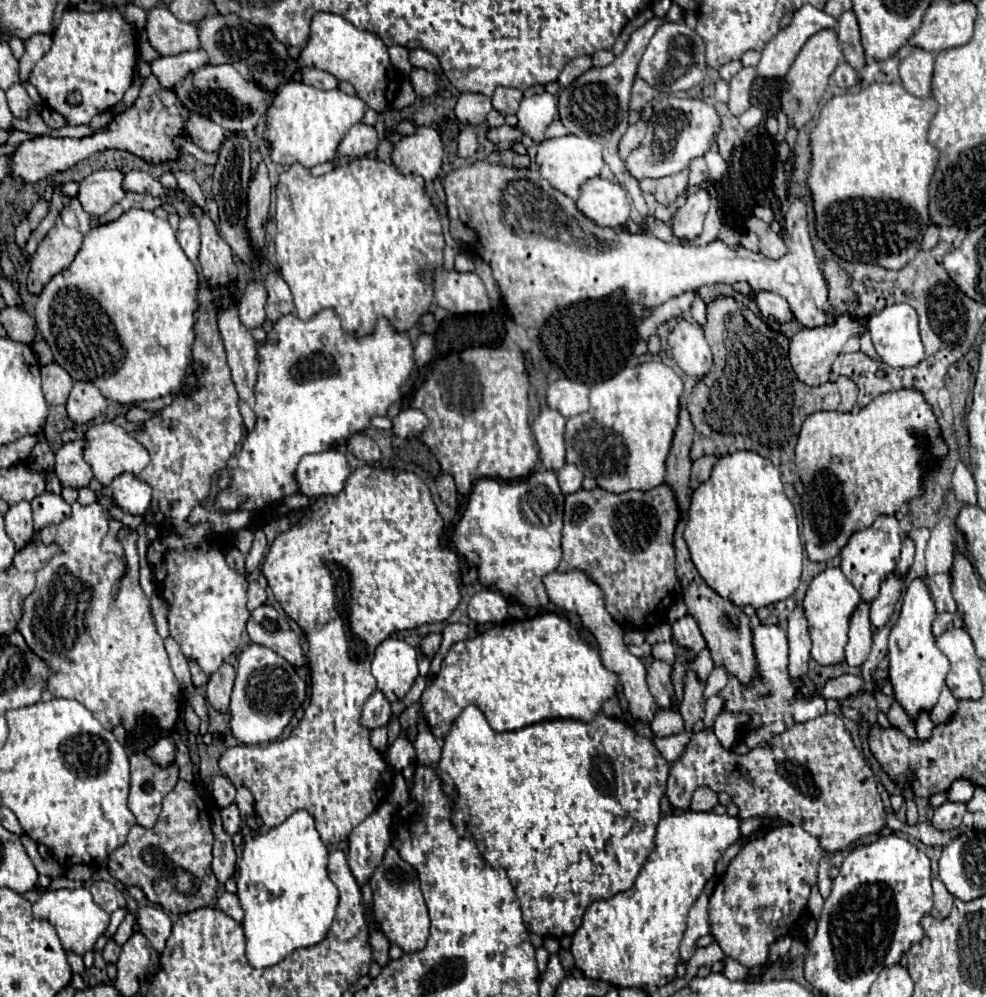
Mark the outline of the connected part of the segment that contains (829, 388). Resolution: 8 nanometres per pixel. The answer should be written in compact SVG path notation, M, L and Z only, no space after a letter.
M722 296L708 304L708 324L704 326L704 336L714 354L714 368L694 386L692 394L686 400L688 412L696 428L690 458L694 460L694 458L700 458L702 454L722 456L720 452L732 454L738 450L760 452L760 456L770 458L780 468L784 490L790 498L794 498L796 496L794 484L798 480L798 474L794 474L796 472L794 446L796 446L796 438L802 422L806 420L806 416L818 410L850 412L856 404L856 394L858 394L856 384L846 376L840 376L836 382L826 382L816 388L802 384L796 378L788 360L790 340L782 332L774 332L764 320L760 320L754 312L750 312L744 304L736 302L734 298Z

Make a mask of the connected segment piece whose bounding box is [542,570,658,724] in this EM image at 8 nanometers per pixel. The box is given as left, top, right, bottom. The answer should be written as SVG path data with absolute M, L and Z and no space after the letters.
M578 570L572 572L550 572L542 578L542 584L546 588L546 594L550 598L550 602L554 602L556 606L568 610L568 612L576 612L582 618L582 624L596 636L596 642L600 646L600 656L602 662L608 670L614 670L620 676L620 684L622 684L622 692L630 704L630 714L634 716L634 720L642 722L642 724L650 724L654 714L658 712L658 706L654 702L654 698L648 692L648 684L646 684L646 668L642 664L640 658L632 656L630 652L626 652L626 644L622 640L624 632L622 628L614 622L614 618L606 612L604 608L604 598L602 598L602 590L584 574Z

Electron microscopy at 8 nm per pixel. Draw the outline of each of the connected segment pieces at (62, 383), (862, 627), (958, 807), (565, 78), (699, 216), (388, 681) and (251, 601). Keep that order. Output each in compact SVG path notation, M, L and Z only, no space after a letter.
M54 362L50 366L42 366L40 374L42 374L42 392L44 392L46 402L50 406L66 404L68 394L74 384L70 374L64 368L58 368L58 364Z
M862 602L850 616L850 630L848 630L848 644L846 644L846 662L848 666L862 666L870 648L872 648L872 624L868 618L870 604Z
M944 802L940 808L934 810L932 824L934 824L934 828L942 828L942 830L958 828L962 824L962 816L964 814L966 814L966 804Z
M580 56L580 58L574 58L574 60L570 60L564 68L562 68L562 72L560 72L560 76L558 76L558 84L560 86L568 86L572 80L576 80L578 76L582 76L586 70L590 70L592 68L592 60L588 58L588 56Z
M700 190L696 194L688 196L686 204L676 210L676 214L670 222L674 236L680 240L692 240L692 238L700 236L702 222L708 212L708 204L710 204L710 196L706 190Z
M398 638L384 640L376 648L372 676L390 702L402 700L418 676L416 650Z
M252 582L248 586L248 610L254 610L264 602L266 602L266 590L258 582Z

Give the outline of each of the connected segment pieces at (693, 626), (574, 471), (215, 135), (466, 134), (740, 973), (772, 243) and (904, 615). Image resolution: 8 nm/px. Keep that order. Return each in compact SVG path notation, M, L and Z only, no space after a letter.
M686 614L682 620L676 620L672 624L672 642L682 644L682 648L686 648L694 654L698 654L700 650L706 648L706 642L698 630L698 624L690 614Z
M564 464L564 468L558 470L558 482L560 482L560 488L564 494L572 494L572 492L580 490L582 480L584 480L584 476L574 464Z
M190 114L188 122L186 122L186 130L188 130L192 142L198 144L206 152L216 152L224 140L224 132L222 132L220 124L214 124L214 120L210 120L208 116Z
M466 126L458 136L456 136L456 142L458 142L458 154L462 158L468 158L472 156L476 150L478 150L478 140L476 140L476 132L472 126Z
M726 958L724 960L724 974L730 980L744 980L748 976L748 970L744 966L740 966L734 958Z
M748 216L748 218L746 218L746 228L758 234L758 238L760 238L760 252L762 252L764 256L776 260L776 258L780 258L780 256L786 254L788 248L786 248L786 244L784 244L782 236L774 234L774 232L770 230L770 226L768 226L766 222L762 222L760 218Z
M924 578L912 580L902 600L902 612L890 632L890 644L888 644L890 682L894 684L894 698L904 706L904 710L912 720L916 720L920 710L926 712L932 710L944 686L944 678L950 670L950 662L938 650L932 634L934 618L936 618L936 606L930 588L926 586Z

